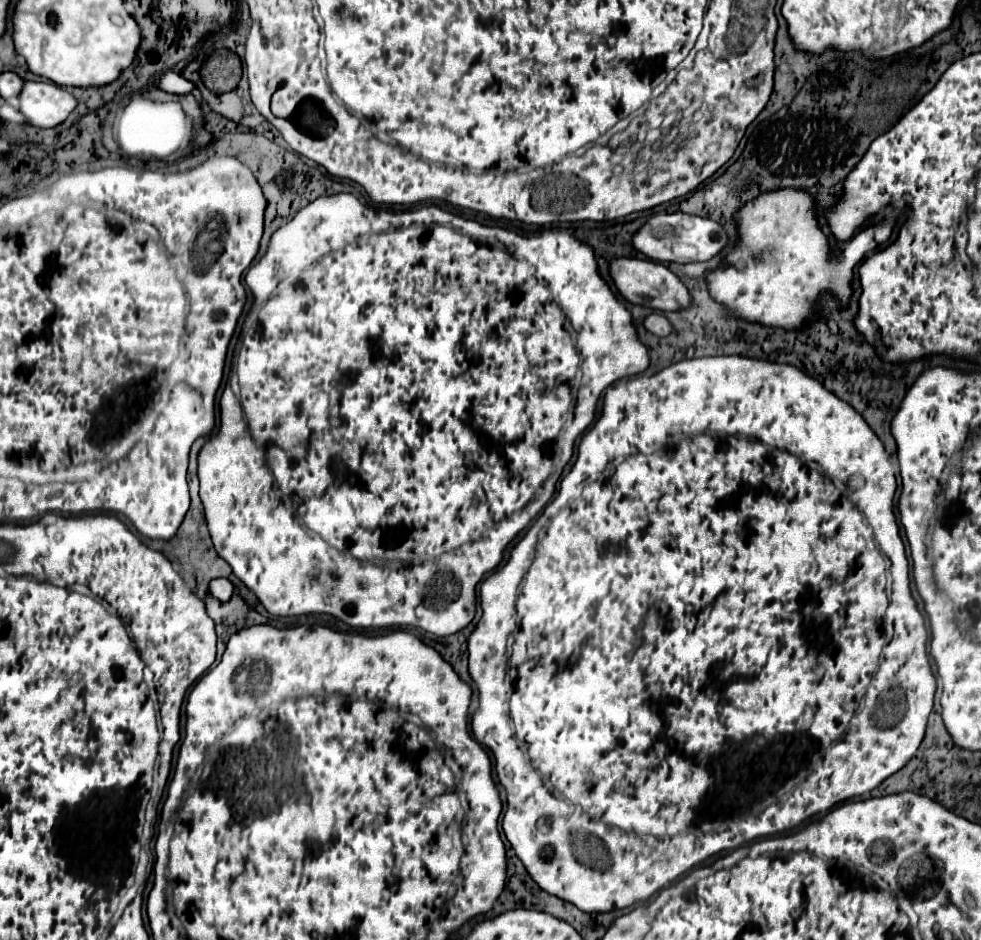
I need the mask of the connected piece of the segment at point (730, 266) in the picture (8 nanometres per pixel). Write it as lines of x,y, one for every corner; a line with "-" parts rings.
793,188
761,194
759,198
745,204
737,212
741,242
727,256
725,266
707,274
709,292
715,300
725,304
733,314
743,316
751,322
761,322
765,326
781,326
781,328
801,328
803,322
813,316
815,300
817,300
821,290
831,290
835,296
839,296
841,304
845,304
849,300
853,266
859,264
863,260
863,256
867,252
871,252
877,244
885,242
891,236
895,218
897,218
895,212
889,214
881,224
875,224
875,226
869,226
869,228
861,230
847,244
843,244
839,254
831,254
829,240
817,226
811,196
807,196
805,192
797,192

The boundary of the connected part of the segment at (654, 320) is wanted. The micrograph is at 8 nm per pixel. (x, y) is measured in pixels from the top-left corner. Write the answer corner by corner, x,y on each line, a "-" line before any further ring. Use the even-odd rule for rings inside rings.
649,314
647,318
645,318
645,328
649,330
649,332
653,332
655,336
669,336
671,332
673,332
673,328
671,328
671,322
663,316
663,314

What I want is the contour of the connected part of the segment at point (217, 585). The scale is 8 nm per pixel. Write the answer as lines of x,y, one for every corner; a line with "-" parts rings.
215,578
211,584
211,594
221,600
221,602
229,602
231,596
233,596
233,584
227,580
227,578

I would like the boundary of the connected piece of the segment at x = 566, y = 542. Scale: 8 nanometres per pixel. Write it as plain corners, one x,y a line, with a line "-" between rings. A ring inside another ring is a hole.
743,356
693,358
693,360
681,360
677,364
671,364
669,368
665,368
659,374
649,376
649,378
637,376
637,378
617,380
613,386
609,386
605,390
603,414
593,424
593,428
583,436
583,440
579,444
579,456
577,456
571,472
563,478
557,497
545,508
545,512
535,520
535,524
529,528
529,532
517,542
517,546
511,550
509,562
503,566
503,572
499,572
499,576
515,576
515,580
507,580
507,584
515,584
515,600
511,600
511,608
503,608
503,616
491,616
491,612
495,612
495,604
491,604
491,600
483,600
483,604
481,604
483,616
481,616
479,624
475,626
471,638
469,638
469,674
479,688
479,710
477,710
477,714
473,714
471,730
473,730
475,740
485,744
487,748
491,748
491,752
495,754
495,768
497,768
501,784
507,790
507,812
505,812
505,818
503,818
503,832
505,832
507,840
511,842
517,858
525,864
529,876
539,884
541,890
545,890
547,894
557,896
565,902
571,902
579,910
589,912
589,914
613,912
613,910
633,906
637,902
647,902
661,888
673,884
679,876
687,874
697,864
705,864
707,860
711,860
713,856
717,856
721,852
729,852
729,850
739,848
739,846
753,842
757,838
767,838
767,836
781,834
785,830
799,828
803,822
811,820
811,816
815,818
819,814
827,814
839,802
871,792
883,780
887,780
891,774
901,770
903,764
907,764
907,760
911,756
915,756
915,752
917,752
917,748
919,748
919,744
925,736
927,718
929,718
934,705
935,674
929,666
925,620
923,620
923,614
917,608
915,598
911,596
909,562
905,558
905,548
903,548
897,518
895,518
895,512
893,512
895,490
897,490
897,480
895,480
895,472
893,472
893,466
889,462
889,456
883,450
883,444
879,442
879,438
869,428
869,424
863,420
863,416
859,412
855,412
847,402
839,400
835,394
825,390
817,380
813,380
811,376
807,376
805,372
801,372
799,368
795,368
791,364
761,362
761,360
743,358
-
853,474
861,474
865,478
865,484
859,490
845,496
843,490
837,488
831,478
839,478
843,484
847,484
847,480
-
887,570
891,570
891,596
885,596
885,580
887,580
885,574
887,574
-
887,624
893,626
893,634
891,634
891,630
887,630
-
825,756
827,758
831,756
831,762
827,762
831,766
819,766

